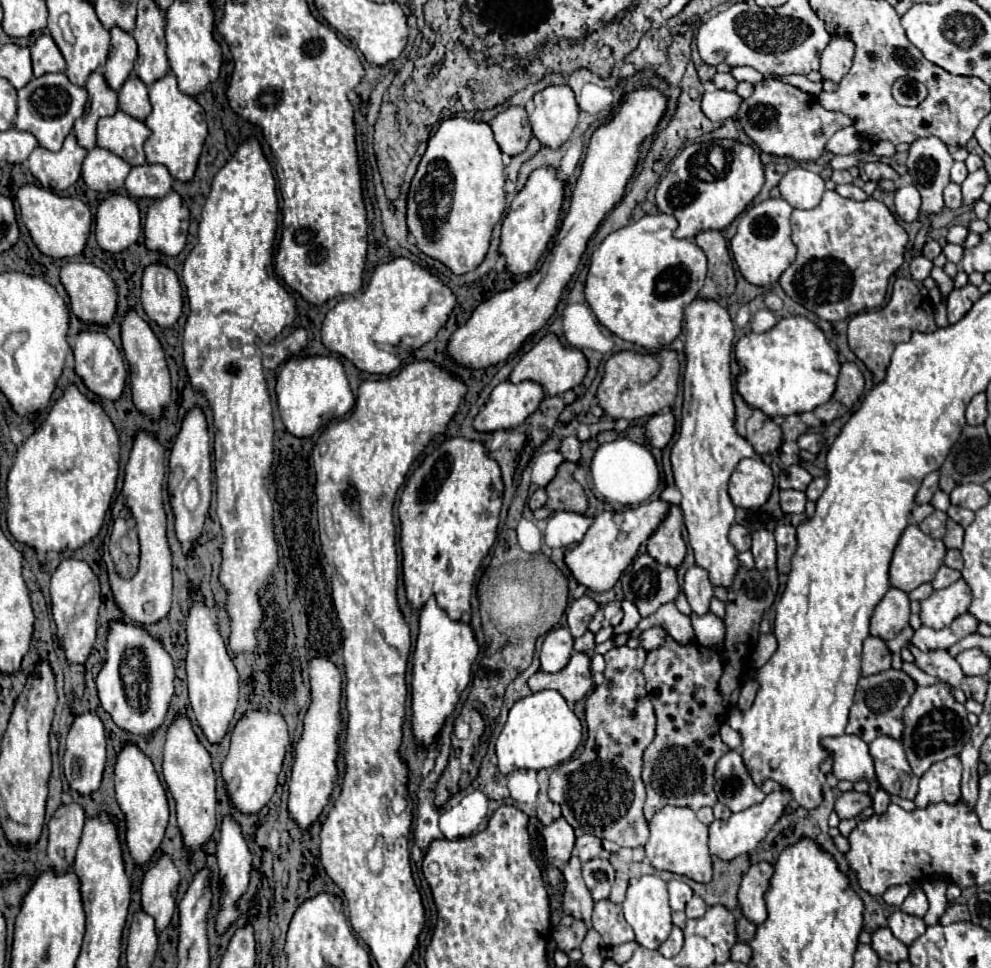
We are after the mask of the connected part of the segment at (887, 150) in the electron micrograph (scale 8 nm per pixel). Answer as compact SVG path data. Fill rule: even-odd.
M881 140L872 145L871 152L879 157L892 157L896 153L896 148L890 141Z

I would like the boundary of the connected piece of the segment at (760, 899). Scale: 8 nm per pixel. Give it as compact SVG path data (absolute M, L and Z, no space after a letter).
M756 862L742 874L742 882L738 890L740 912L744 918L748 918L754 924L762 924L766 920L764 892L768 888L768 880L772 872L774 872L772 864Z

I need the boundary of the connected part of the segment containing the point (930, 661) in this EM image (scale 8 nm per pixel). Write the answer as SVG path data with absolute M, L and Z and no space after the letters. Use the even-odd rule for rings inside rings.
M910 646L910 650L912 650L914 658L916 658L916 666L922 668L926 674L936 676L938 680L950 684L952 688L960 686L960 680L964 678L964 672L962 672L960 664L946 650L920 652L914 646Z

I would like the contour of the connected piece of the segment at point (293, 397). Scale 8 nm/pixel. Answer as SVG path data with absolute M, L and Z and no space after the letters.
M294 356L278 374L276 396L286 430L298 438L312 436L326 418L344 416L354 406L354 394L338 358L332 356Z

